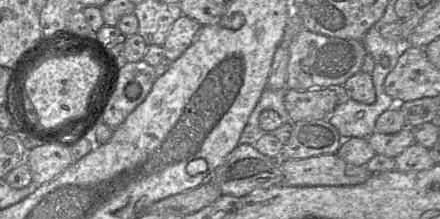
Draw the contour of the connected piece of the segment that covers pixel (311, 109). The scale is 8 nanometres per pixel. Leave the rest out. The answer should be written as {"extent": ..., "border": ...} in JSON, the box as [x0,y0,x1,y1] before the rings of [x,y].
{"extent":[284,86,348,122],"border":[[[331,86],[326,89],[297,91],[287,89],[284,105],[291,122],[324,120],[334,111],[337,105],[348,99],[343,86]]]}

